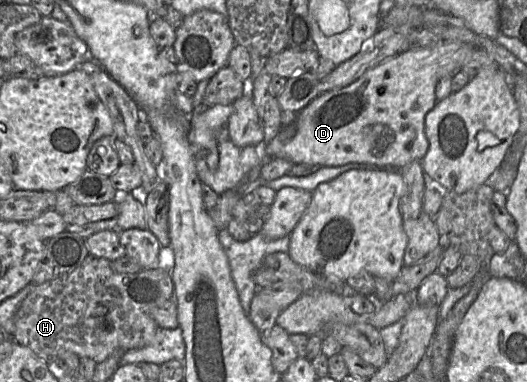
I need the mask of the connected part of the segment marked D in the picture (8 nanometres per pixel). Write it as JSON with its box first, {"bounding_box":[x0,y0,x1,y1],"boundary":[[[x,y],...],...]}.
{"bounding_box":[265,41,474,168],"boundary":[[[441,41],[433,47],[406,50],[366,70],[353,83],[319,94],[297,114],[283,111],[283,127],[294,123],[295,134],[289,140],[282,140],[278,133],[265,142],[265,156],[283,158],[292,164],[304,163],[320,167],[358,163],[405,168],[413,161],[421,161],[429,147],[425,134],[425,116],[437,103],[436,84],[441,78],[454,76],[461,71],[474,49],[461,42]]]}

